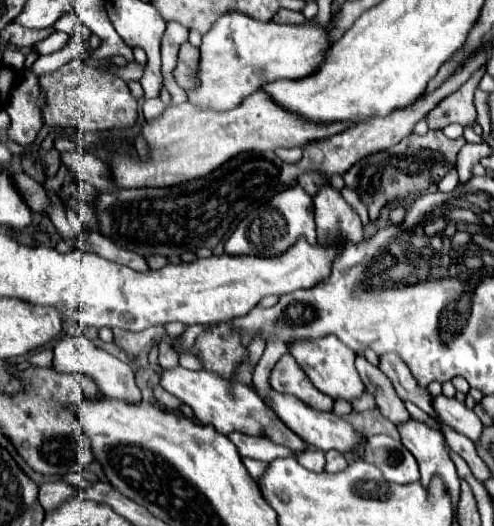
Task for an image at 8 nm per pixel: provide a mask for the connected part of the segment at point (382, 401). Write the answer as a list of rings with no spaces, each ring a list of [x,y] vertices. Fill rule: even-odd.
[[[357,356],[355,368],[365,384],[365,392],[375,398],[375,406],[379,408],[379,412],[393,424],[405,422],[405,418],[409,418],[409,412],[405,410],[401,398],[395,394],[391,380],[379,368],[369,364],[363,356]]]

